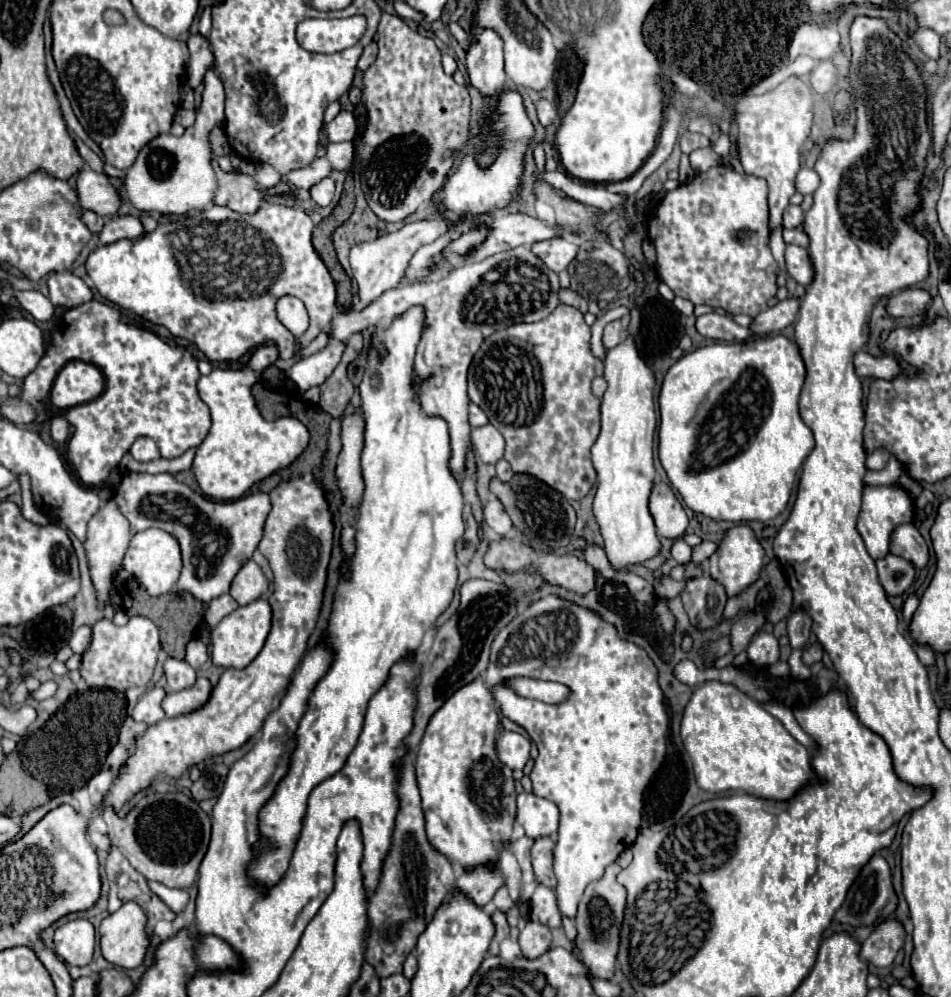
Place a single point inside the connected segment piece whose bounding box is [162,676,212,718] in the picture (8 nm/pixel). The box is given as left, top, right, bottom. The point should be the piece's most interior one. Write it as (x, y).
(176, 703)

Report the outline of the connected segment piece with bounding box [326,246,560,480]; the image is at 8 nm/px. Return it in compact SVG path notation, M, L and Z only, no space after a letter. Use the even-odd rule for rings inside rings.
M518 246L482 262L466 262L464 266L452 268L446 276L434 276L428 282L420 284L400 284L394 290L386 290L376 302L370 302L364 310L350 310L346 314L338 314L330 328L326 330L330 340L346 342L354 332L360 332L368 326L388 328L394 316L406 312L410 306L420 304L426 308L428 328L418 344L416 352L416 376L420 378L420 402L422 410L430 416L440 416L448 422L450 440L452 440L452 458L450 468L454 476L460 480L464 470L466 452L470 446L470 424L468 424L468 404L470 398L466 394L466 374L468 366L486 336L494 330L504 330L518 322L538 322L544 320L558 304L558 276L548 270L536 254L528 246ZM502 288L510 288L514 294L504 298Z

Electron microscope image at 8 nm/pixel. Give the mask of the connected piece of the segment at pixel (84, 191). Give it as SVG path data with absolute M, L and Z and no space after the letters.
M90 168L78 172L76 192L80 206L84 210L92 210L104 218L110 218L120 208L120 196L116 188L110 184L106 174L98 174Z

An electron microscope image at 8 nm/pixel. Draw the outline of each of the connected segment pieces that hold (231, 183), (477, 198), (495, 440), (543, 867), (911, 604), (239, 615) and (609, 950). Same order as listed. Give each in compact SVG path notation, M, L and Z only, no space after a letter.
M212 160L212 166L218 176L218 190L214 202L218 206L226 206L240 214L254 214L264 200L268 200L266 190L258 190L254 176L242 172L222 172L217 160Z
M502 92L498 106L492 114L492 126L494 132L498 132L500 136L500 150L498 150L498 158L496 162L486 168L480 170L478 168L478 150L480 146L470 146L466 144L466 148L460 152L458 158L458 166L452 170L452 174L448 176L446 184L444 184L444 198L442 198L442 212L472 212L472 214L482 214L482 212L492 212L498 206L506 206L514 194L514 190L518 188L518 180L522 176L522 156L530 146L530 140L534 136L534 126L526 116L524 104L520 94L516 92Z
M492 424L472 428L472 448L476 450L478 460L496 464L504 454L504 438Z
M550 836L536 838L534 846L530 850L530 856L532 856L536 880L544 886L556 888L556 876L552 870L552 850L554 850L554 838L550 838Z
M912 594L912 596L908 596L908 600L906 600L906 604L904 604L904 610L902 610L902 616L904 616L904 630L908 630L910 620L912 620L916 608L918 608L918 598Z
M264 598L254 600L248 606L240 606L232 614L224 616L220 624L212 630L212 654L210 654L212 664L222 668L246 668L262 650L266 636L270 632L270 622L272 622L272 608Z
M614 862L606 868L604 876L596 882L590 882L586 886L586 892L582 896L582 902L578 906L576 914L576 930L578 930L578 958L586 964L590 976L608 980L614 974L616 964L616 952L618 952L618 934L620 924L624 918L624 906L626 906L626 890L616 882L616 876L620 872L620 866Z

